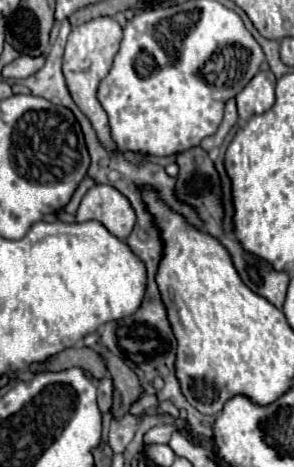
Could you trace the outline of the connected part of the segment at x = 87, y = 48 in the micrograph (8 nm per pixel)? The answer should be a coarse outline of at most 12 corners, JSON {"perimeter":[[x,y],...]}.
{"perimeter":[[111,16],[73,26],[63,56],[75,104],[115,150],[97,86],[123,28]]}

